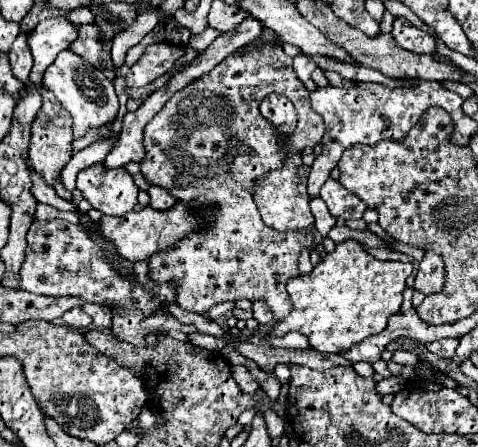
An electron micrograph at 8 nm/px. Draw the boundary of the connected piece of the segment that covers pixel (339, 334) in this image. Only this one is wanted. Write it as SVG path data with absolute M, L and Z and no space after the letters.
M346 240L338 244L332 254L326 254L322 262L312 268L310 274L300 274L296 278L290 278L290 282L286 284L286 290L292 298L294 308L288 318L284 318L274 326L272 334L282 336L290 330L296 330L306 334L310 340L310 346L320 352L348 350L354 344L362 342L364 338L372 334L380 334L386 328L388 318L400 310L402 290L410 274L412 274L412 264L394 262L394 260L376 260L358 240Z

